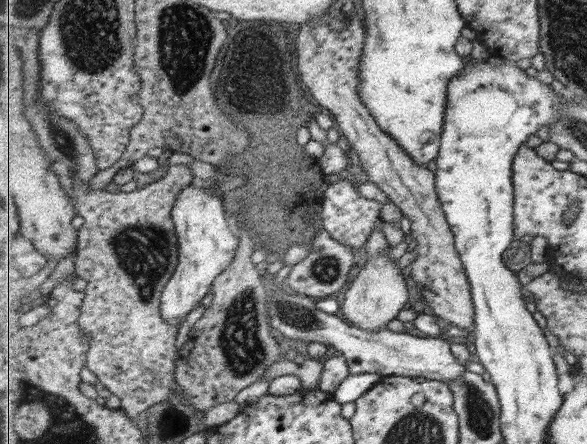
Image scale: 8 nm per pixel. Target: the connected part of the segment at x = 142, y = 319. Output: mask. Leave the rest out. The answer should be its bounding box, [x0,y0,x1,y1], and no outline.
[20,28,194,421]

